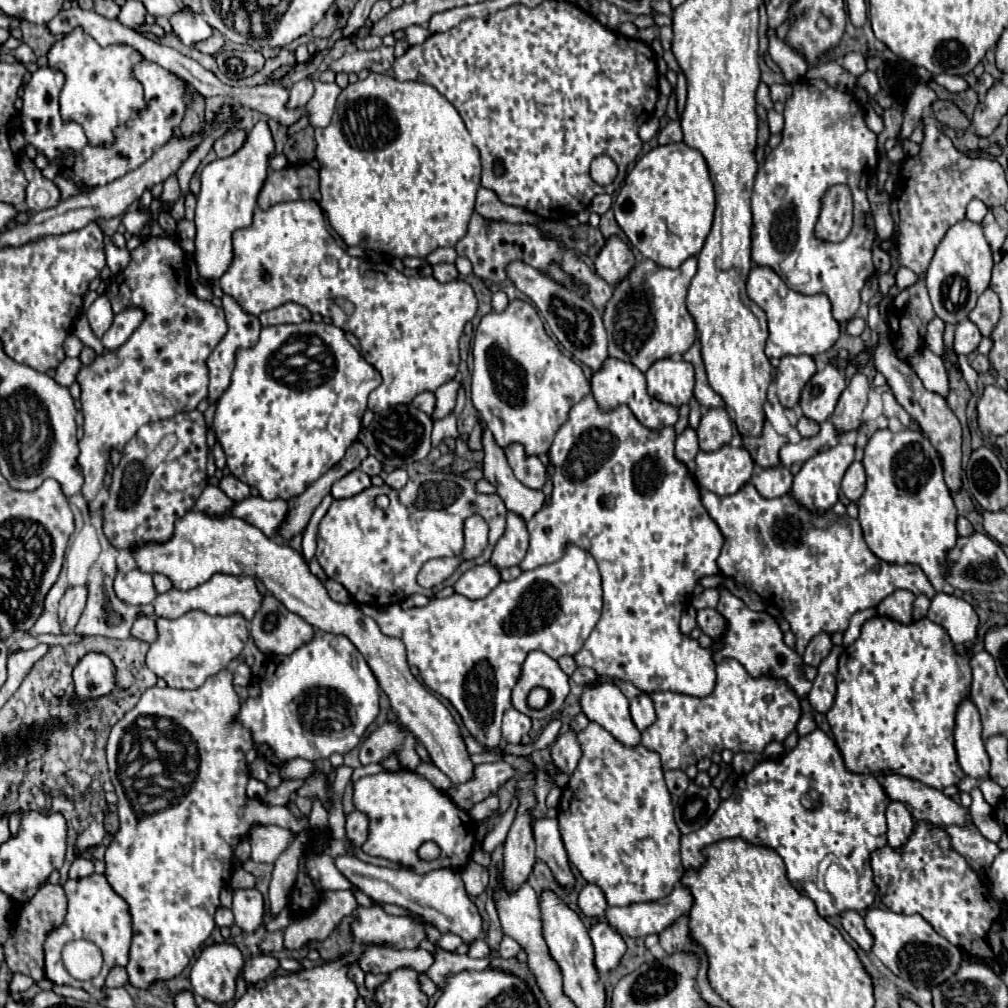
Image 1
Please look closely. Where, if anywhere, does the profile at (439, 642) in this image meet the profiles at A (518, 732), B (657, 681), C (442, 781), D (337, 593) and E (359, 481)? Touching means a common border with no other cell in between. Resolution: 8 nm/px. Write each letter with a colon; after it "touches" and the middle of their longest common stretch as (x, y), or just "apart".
A: touches (501, 724)
B: touches (600, 584)
C: apart
D: apart
E: apart

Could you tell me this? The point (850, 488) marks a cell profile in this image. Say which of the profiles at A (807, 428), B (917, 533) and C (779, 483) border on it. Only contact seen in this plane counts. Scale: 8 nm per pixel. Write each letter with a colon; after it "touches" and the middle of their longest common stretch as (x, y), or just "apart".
A: apart
B: touches (865, 481)
C: apart

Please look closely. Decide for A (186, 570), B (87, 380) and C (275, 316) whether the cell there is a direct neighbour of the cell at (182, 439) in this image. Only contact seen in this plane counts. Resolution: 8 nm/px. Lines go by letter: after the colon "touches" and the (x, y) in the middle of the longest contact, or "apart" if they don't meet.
A: touches (169, 537)
B: touches (155, 421)
C: apart

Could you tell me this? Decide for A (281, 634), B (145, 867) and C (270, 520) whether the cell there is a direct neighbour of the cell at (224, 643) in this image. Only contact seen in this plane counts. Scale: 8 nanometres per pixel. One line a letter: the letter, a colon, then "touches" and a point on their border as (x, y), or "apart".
A: touches (248, 629)
B: touches (199, 685)
C: apart

